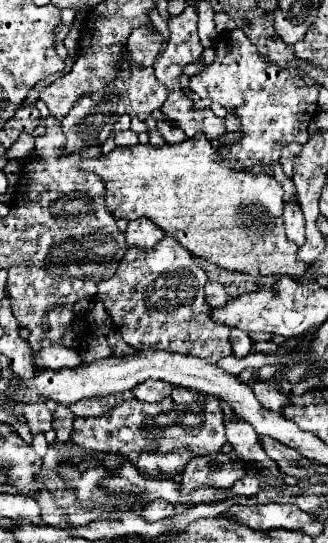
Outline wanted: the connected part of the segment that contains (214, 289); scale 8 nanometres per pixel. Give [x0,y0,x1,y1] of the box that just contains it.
[206,283,228,307]

